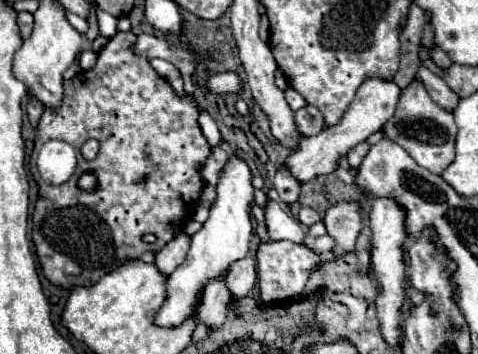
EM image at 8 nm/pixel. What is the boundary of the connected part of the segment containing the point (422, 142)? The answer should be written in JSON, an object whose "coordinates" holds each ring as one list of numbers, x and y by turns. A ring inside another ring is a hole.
{"coordinates":[[415,77,401,93,399,105,395,115,383,125,383,137,397,141,421,167,429,169,435,175,441,175,443,169,453,161,455,157,455,135,457,125,451,111,437,105,431,95,425,91,425,85,419,77]]}

